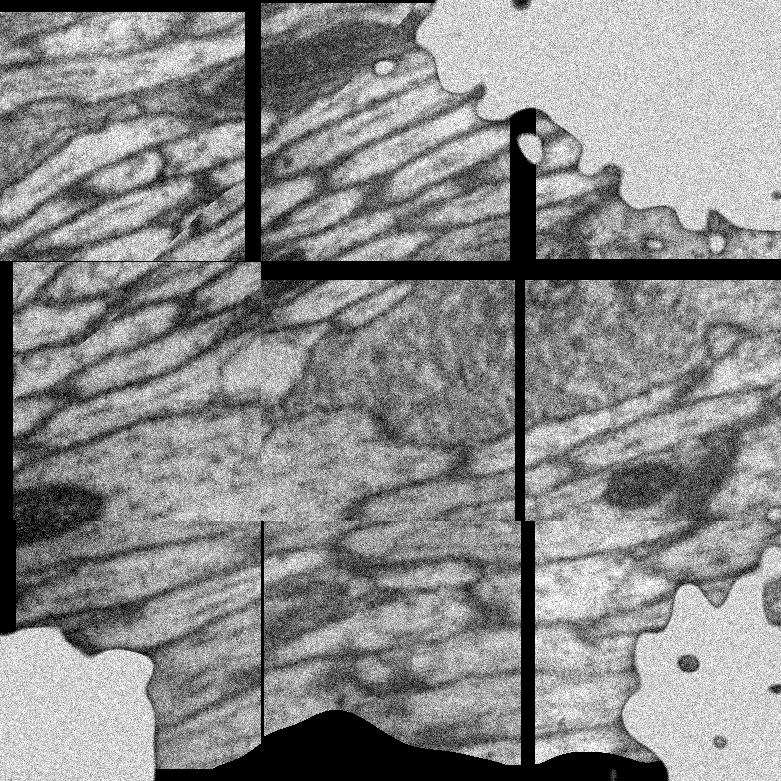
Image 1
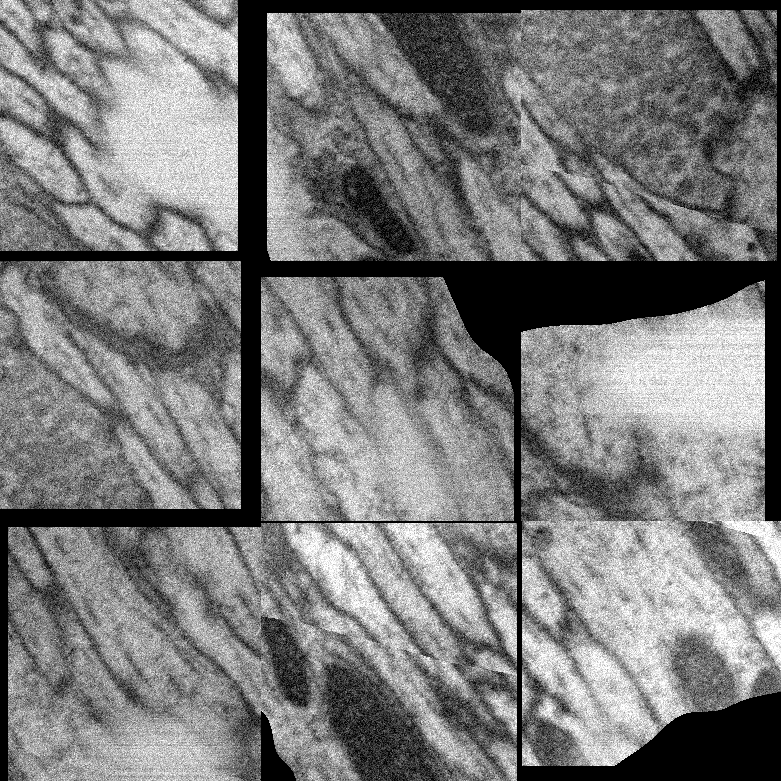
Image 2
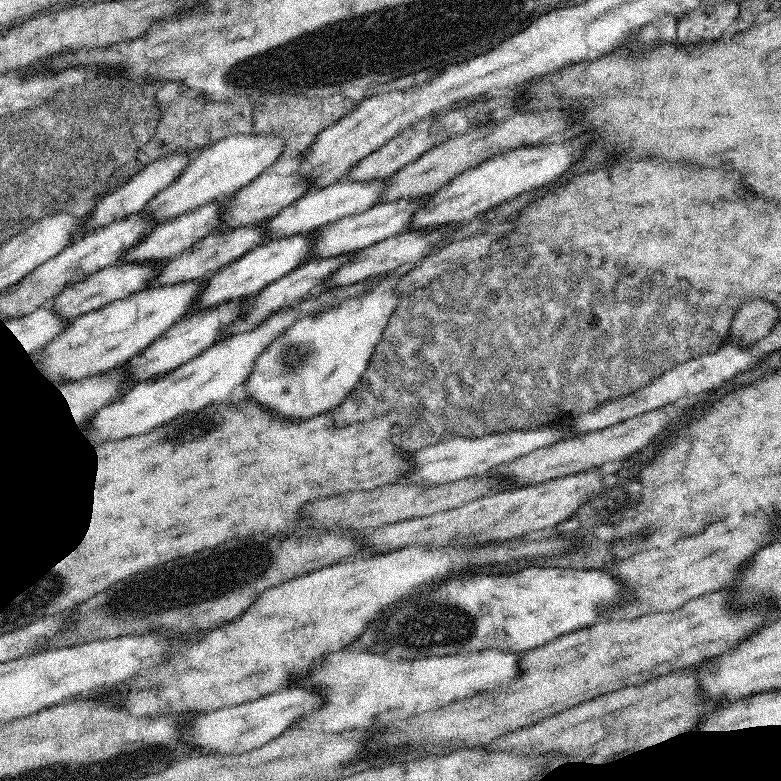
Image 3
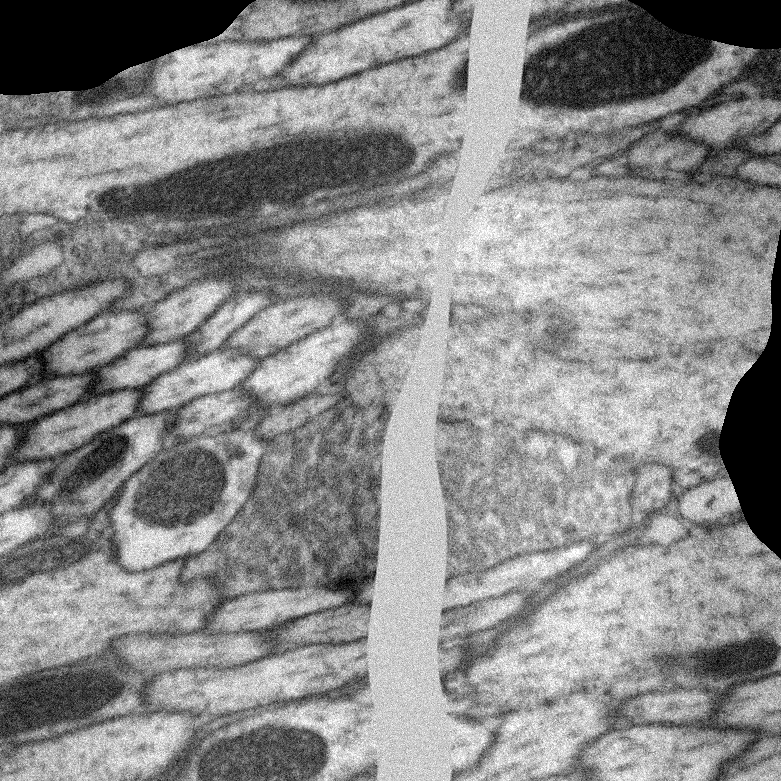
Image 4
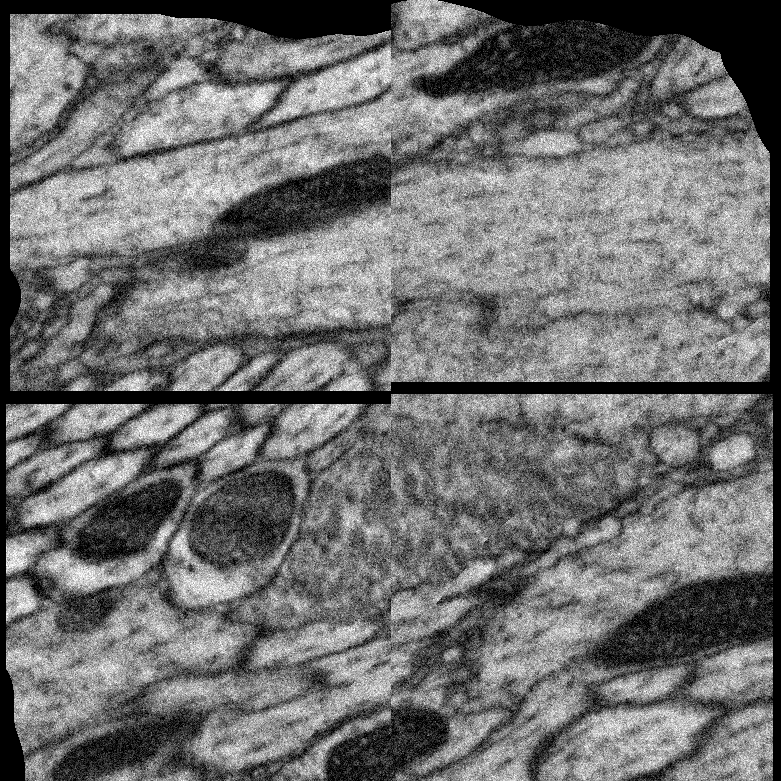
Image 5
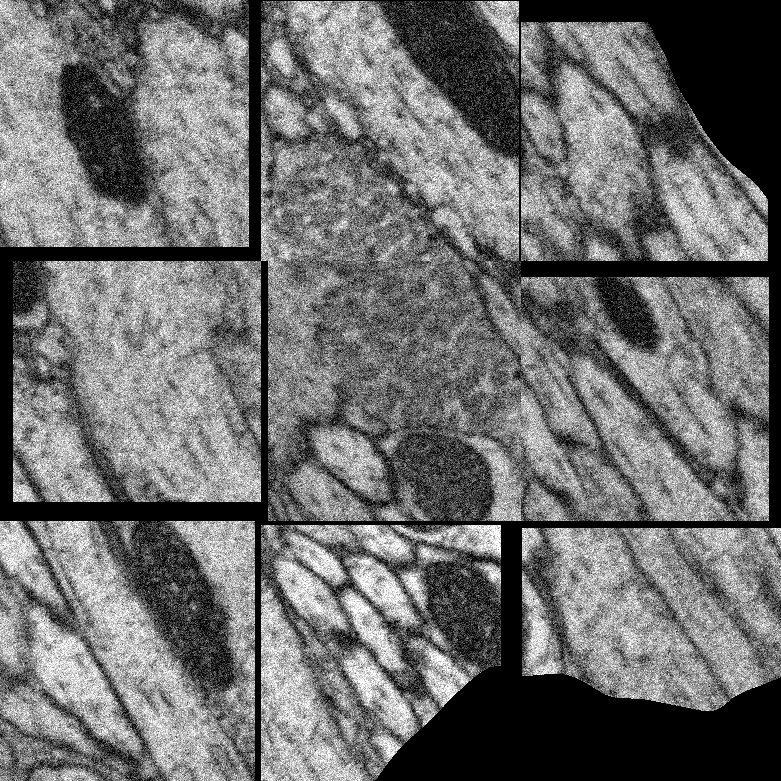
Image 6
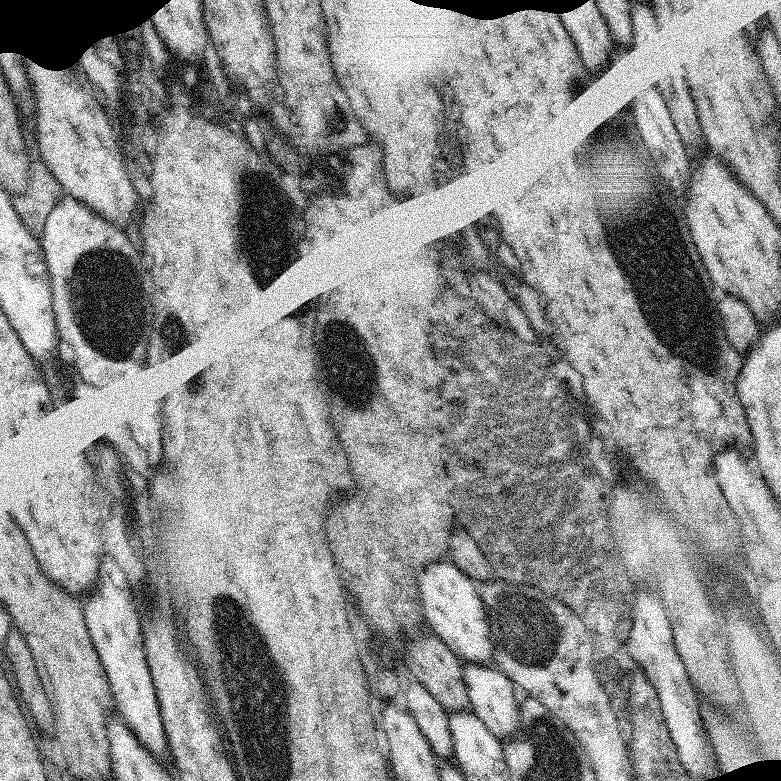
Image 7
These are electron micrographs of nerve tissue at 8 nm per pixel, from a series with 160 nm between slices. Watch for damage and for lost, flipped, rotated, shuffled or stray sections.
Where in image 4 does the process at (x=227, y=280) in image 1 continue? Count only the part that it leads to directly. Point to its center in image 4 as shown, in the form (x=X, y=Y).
(x=16, y=485)

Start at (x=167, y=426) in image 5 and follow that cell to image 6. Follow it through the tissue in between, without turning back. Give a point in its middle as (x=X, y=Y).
(x=370, y=626)

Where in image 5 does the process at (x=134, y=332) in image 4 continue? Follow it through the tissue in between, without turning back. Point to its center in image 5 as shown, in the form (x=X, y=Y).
(x=99, y=414)

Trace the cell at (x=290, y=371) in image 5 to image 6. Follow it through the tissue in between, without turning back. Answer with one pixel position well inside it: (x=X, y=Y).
(x=327, y=499)

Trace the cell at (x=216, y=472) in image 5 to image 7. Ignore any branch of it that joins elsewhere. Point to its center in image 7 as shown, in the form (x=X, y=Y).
(x=491, y=692)

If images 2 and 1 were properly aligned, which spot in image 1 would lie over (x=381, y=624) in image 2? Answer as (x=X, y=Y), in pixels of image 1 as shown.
(x=454, y=102)

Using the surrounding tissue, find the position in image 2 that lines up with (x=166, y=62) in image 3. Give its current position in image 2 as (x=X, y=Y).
(x=503, y=233)

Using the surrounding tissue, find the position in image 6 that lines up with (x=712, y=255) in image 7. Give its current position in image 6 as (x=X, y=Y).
(x=526, y=97)

